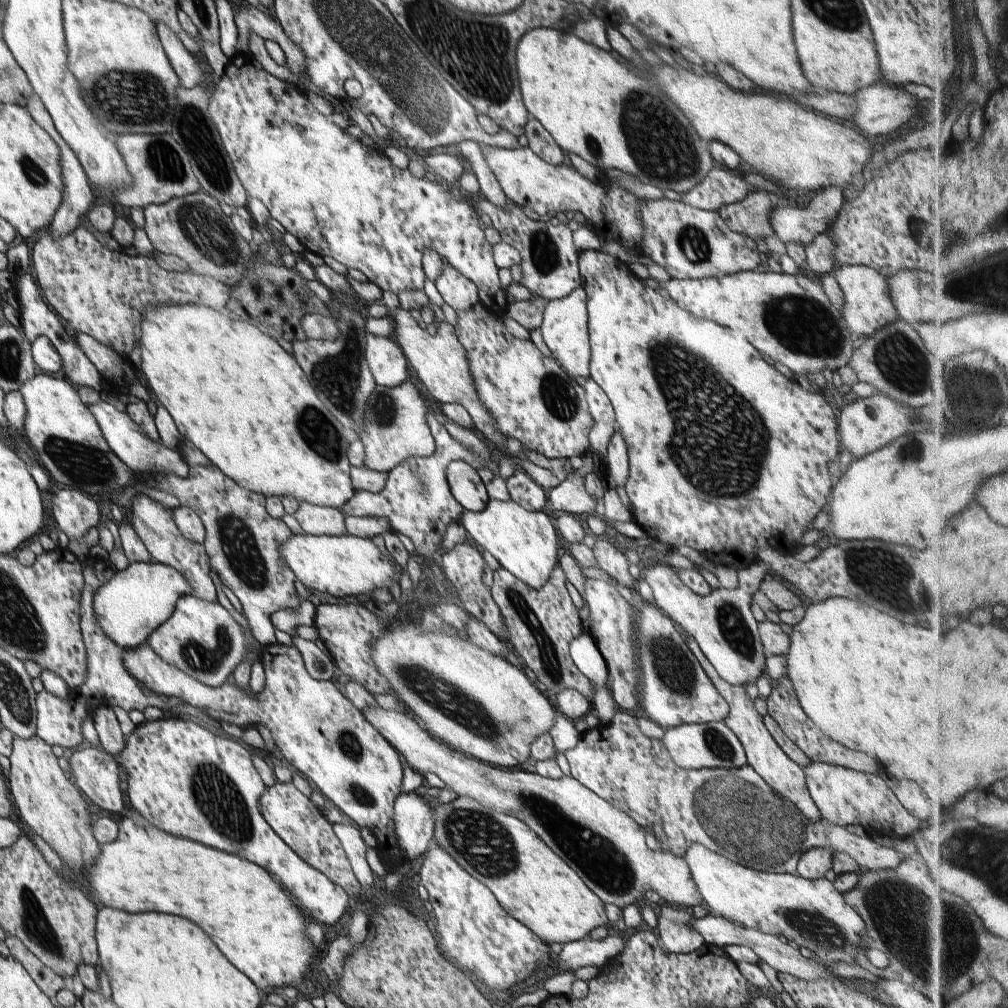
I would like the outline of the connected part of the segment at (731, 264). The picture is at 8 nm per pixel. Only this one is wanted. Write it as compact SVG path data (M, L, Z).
M644 200L640 207L643 224L643 239L640 254L648 255L658 266L665 268L672 279L707 279L723 277L740 271L756 271L760 262L760 253L756 241L742 233L735 233L727 227L719 211L709 211L690 206L682 201Z

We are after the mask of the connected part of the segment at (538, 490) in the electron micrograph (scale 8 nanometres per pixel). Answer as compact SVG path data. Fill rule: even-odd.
M516 466L515 472L505 482L512 501L530 511L544 510L547 504L547 491L536 484L524 469Z

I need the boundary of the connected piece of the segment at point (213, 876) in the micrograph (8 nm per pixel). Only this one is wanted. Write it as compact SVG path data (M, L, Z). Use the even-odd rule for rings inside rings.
M134 811L132 816L123 814L118 838L112 844L101 845L99 857L84 872L84 878L86 888L90 888L91 894L94 892L95 900L100 900L106 907L129 913L168 913L192 920L208 933L224 956L248 976L263 995L300 984L304 978L313 978L313 964L318 961L317 946L306 933L304 916L279 882L251 860L168 834Z

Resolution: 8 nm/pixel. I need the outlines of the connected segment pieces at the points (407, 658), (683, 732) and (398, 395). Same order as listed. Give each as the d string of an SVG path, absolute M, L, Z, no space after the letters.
M411 622L390 623L390 626L387 626L387 633L373 642L371 651L372 660L378 667L378 670L383 674L384 678L390 681L392 694L396 695L400 701L403 701L408 706L408 712L420 722L420 726L426 728L432 736L440 739L458 752L466 753L466 756L471 756L487 763L490 762L490 764L496 764L496 766L504 766L504 768L514 768L514 766L519 765L526 767L531 759L530 745L538 737L549 734L549 730L554 726L556 707L553 704L552 698L547 698L540 693L534 683L528 679L526 673L523 672L523 668L515 667L508 660L504 661L499 657L490 656L490 654L482 651L472 641L462 639L458 635L448 636L442 631L424 633L420 625L415 626Z
M724 721L669 727L662 740L673 761L683 769L727 768L732 770L747 764L747 756L741 740L738 740Z
M404 381L392 388L377 384L367 403L365 426L358 432L366 452L364 467L388 473L412 457L426 458L434 454L435 440L427 421L428 408L420 389L412 382Z

